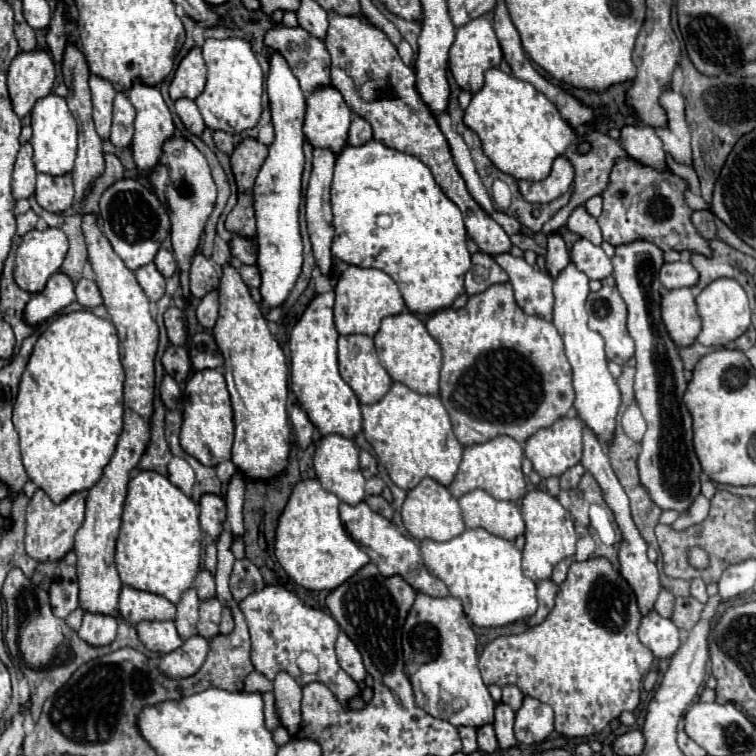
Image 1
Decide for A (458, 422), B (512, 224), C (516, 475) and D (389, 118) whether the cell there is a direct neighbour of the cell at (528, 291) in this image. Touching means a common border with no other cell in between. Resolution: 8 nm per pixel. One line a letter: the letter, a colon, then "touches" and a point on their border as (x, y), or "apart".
A: touches (522, 309)
B: apart
C: apart
D: touches (502, 253)

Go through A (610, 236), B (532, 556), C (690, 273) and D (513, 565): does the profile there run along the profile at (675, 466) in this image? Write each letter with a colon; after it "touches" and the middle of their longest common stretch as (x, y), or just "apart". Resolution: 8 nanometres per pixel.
A: touches (643, 239)
B: apart
C: touches (659, 278)
D: apart

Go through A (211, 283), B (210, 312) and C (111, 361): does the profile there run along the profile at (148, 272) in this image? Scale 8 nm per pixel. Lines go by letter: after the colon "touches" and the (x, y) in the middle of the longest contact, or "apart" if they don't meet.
A: apart
B: apart
C: apart

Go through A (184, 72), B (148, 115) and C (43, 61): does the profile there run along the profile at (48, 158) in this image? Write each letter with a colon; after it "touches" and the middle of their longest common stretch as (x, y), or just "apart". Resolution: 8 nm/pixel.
A: apart
B: apart
C: touches (37, 100)

